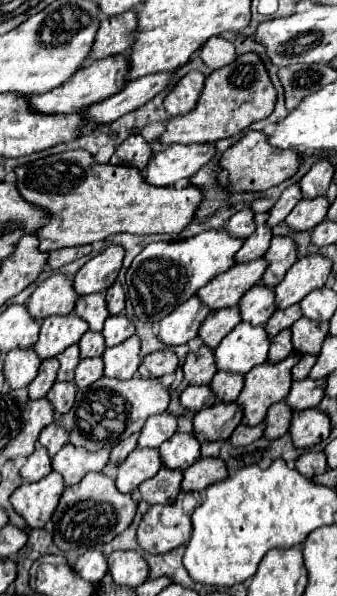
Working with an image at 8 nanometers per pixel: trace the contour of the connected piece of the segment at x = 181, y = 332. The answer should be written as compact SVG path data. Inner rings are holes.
M193 296L159 322L157 338L165 346L187 344L191 338L197 336L197 330L207 314L209 314L209 308L205 308L197 300L197 296Z

